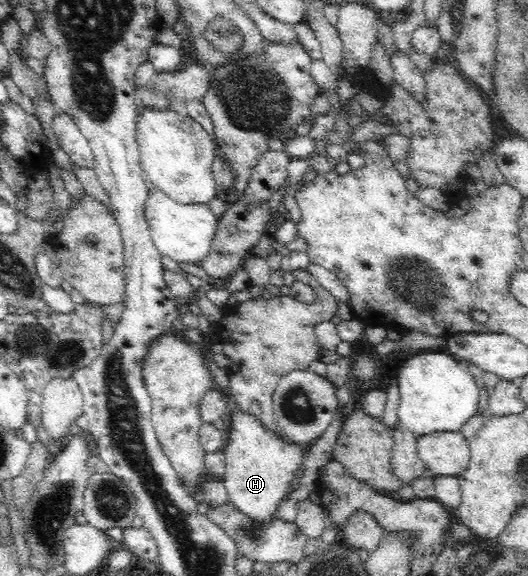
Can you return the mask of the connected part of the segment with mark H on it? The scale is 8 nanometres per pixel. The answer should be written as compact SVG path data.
M233 411L228 418L228 445L224 448L226 472L223 485L228 493L228 504L237 511L239 517L268 528L280 503L288 498L293 490L292 480L299 476L303 459L302 447L282 443L274 435L260 428L250 417Z

